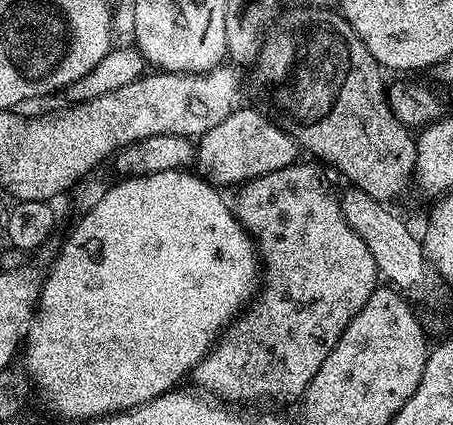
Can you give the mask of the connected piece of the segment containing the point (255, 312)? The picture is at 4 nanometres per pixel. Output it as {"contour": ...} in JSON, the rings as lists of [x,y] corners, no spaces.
{"contour":[[[305,161],[296,162],[290,167],[251,179],[237,188],[238,200],[233,200],[232,210],[237,215],[238,220],[242,222],[243,229],[250,234],[250,238],[254,240],[257,246],[260,256],[260,286],[256,291],[256,298],[253,302],[219,334],[214,346],[197,363],[192,372],[195,388],[201,389],[205,394],[219,401],[225,401],[227,404],[262,403],[265,399],[295,398],[294,400],[297,400],[305,395],[307,385],[312,381],[312,377],[316,377],[316,373],[320,373],[320,365],[324,365],[324,361],[328,361],[328,353],[332,353],[332,349],[336,349],[336,345],[340,341],[344,329],[348,329],[352,317],[356,317],[356,313],[360,313],[360,309],[364,309],[368,297],[372,297],[372,293],[379,286],[378,266],[368,249],[368,245],[364,245],[364,241],[354,232],[352,225],[344,217],[339,196],[337,194],[333,195],[330,192],[329,185],[322,180],[321,169],[323,170],[323,168],[313,162],[310,163],[305,163]]]}

